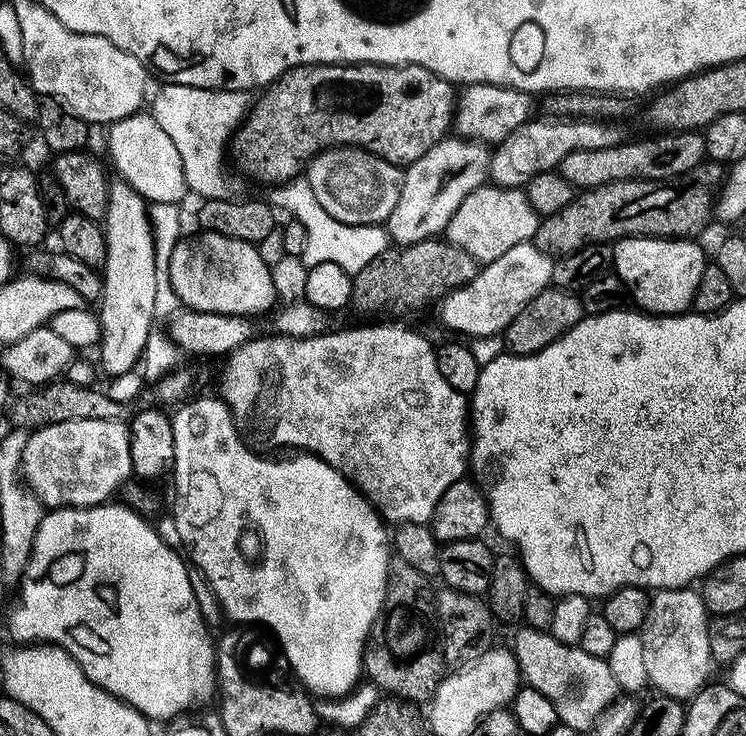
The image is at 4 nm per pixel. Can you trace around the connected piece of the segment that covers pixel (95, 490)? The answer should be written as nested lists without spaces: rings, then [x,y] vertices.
[[[72,420],[37,427],[24,447],[22,475],[49,509],[90,508],[111,501],[112,491],[123,489],[133,475],[129,425],[122,420]]]

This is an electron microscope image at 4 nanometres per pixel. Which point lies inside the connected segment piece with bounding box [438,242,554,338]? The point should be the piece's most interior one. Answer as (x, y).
(485, 307)

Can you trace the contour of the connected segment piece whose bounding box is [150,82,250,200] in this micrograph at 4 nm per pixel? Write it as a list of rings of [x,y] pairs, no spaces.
[[[171,82],[163,85],[165,88],[152,100],[150,115],[156,119],[158,126],[166,130],[170,142],[178,149],[182,158],[182,170],[186,174],[189,193],[205,200],[218,200],[229,195],[228,176],[224,173],[224,160],[226,164],[226,153],[230,148],[232,133],[239,128],[250,107],[250,96],[247,91],[225,92],[223,88],[195,88],[189,84],[173,84]]]

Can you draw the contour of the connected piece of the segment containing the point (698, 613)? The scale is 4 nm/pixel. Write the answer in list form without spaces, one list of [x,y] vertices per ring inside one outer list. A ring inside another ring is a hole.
[[[691,587],[666,588],[651,597],[648,621],[638,635],[642,642],[648,684],[656,687],[657,693],[688,702],[705,687],[709,679],[708,671],[714,668],[710,654],[709,619],[710,613],[704,607],[703,596]]]

